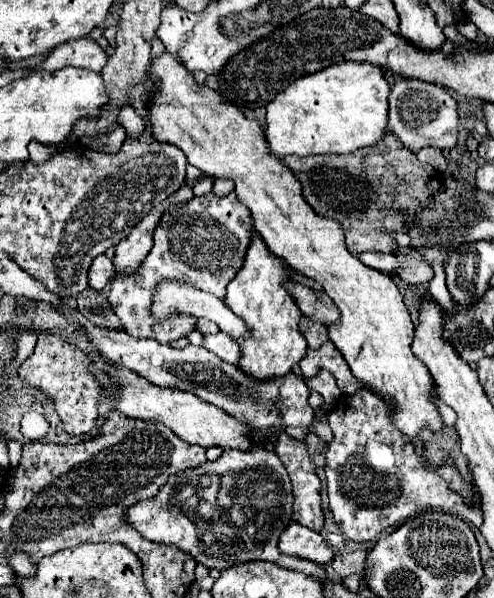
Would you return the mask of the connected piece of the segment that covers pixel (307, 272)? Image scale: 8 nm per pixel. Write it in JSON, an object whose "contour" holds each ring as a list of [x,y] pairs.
{"contour":[[[163,53],[151,63],[151,77],[161,79],[159,93],[149,103],[149,119],[153,123],[153,137],[157,141],[177,145],[187,161],[199,167],[209,177],[225,177],[235,181],[235,193],[245,203],[253,217],[255,231],[263,237],[269,251],[285,259],[291,269],[317,281],[323,291],[335,301],[341,311],[341,319],[329,325],[329,339],[343,353],[355,379],[365,389],[377,393],[381,399],[389,399],[395,407],[389,415],[393,427],[407,435],[415,445],[417,457],[443,475],[451,491],[457,491],[469,505],[475,505],[475,487],[463,479],[457,465],[445,459],[441,465],[433,465],[427,459],[419,431],[429,427],[433,433],[445,427],[441,413],[433,397],[437,387],[429,369],[411,351],[413,321],[403,303],[397,279],[389,273],[371,269],[351,255],[345,247],[341,225],[333,219],[319,217],[301,195],[301,183],[281,157],[271,155],[269,143],[265,143],[265,131],[255,119],[247,119],[233,103],[221,97],[217,91],[197,87],[193,75],[179,65],[175,57]]]}

